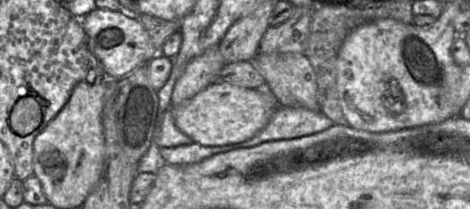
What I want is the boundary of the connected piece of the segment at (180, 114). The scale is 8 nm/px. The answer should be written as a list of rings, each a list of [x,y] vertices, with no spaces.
[[[213,82],[191,99],[172,105],[175,124],[194,142],[203,146],[223,146],[244,142],[260,132],[278,105],[273,93],[244,88],[225,82]]]

